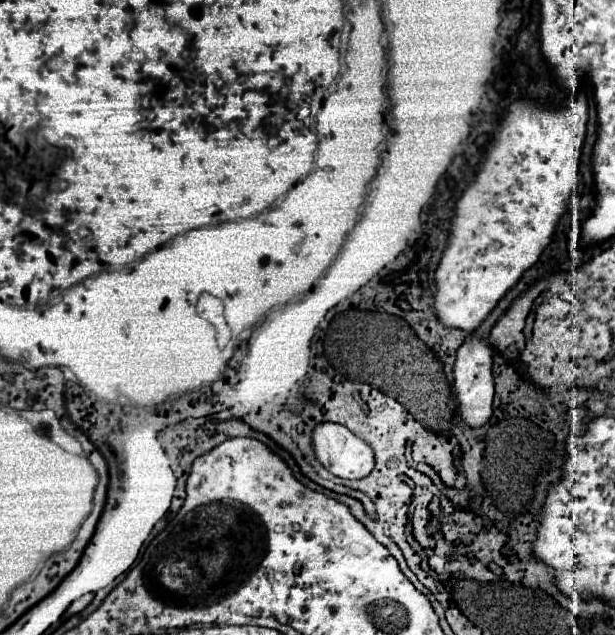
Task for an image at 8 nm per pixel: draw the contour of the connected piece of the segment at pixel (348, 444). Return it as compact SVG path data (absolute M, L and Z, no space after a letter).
M316 424L312 432L312 444L318 462L338 478L364 478L374 468L372 448L342 424Z

